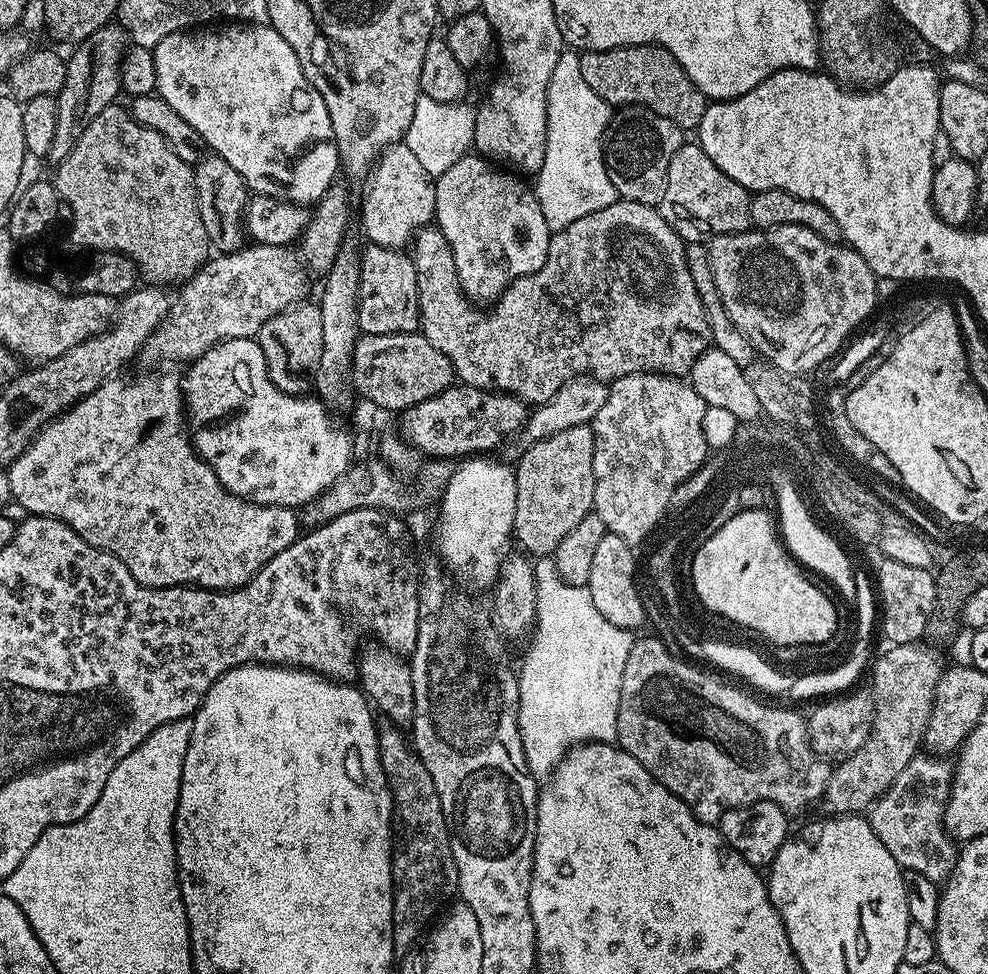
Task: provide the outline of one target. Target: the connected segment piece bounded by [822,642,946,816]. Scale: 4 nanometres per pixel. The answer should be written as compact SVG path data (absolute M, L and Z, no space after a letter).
M928 642L894 644L885 649L880 657L875 657L870 668L870 692L874 697L872 733L857 752L845 756L832 768L832 776L824 791L822 808L833 816L867 813L894 778L910 766L924 742L936 687L944 673L946 660L940 657L941 649Z

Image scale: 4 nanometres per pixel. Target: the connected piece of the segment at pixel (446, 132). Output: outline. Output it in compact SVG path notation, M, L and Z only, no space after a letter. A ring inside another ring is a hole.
M422 94L414 106L414 118L410 118L410 126L402 142L418 157L422 170L426 170L428 176L437 178L473 147L475 118L476 108L468 102L434 102L434 98Z

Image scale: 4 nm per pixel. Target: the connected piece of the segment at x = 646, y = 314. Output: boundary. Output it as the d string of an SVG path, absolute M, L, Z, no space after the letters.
M617 198L606 210L594 210L594 214L586 214L586 218L578 218L578 222L570 222L560 232L552 232L549 242L549 254L546 255L545 265L532 274L526 274L514 281L487 310L469 300L460 288L458 274L455 270L454 254L451 253L450 243L437 226L421 228L410 244L412 265L416 271L418 286L418 302L420 303L419 331L430 342L430 346L442 350L446 358L450 358L452 368L456 371L459 383L469 384L475 388L487 388L494 392L508 392L517 396L529 406L544 404L566 382L575 376L594 376L605 382L618 376L629 376L635 372L661 372L664 376L687 377L691 373L694 362L707 352L712 339L712 331L704 313L704 302L700 298L700 289L688 269L688 254L685 241L662 218L662 214L651 204L630 202Z

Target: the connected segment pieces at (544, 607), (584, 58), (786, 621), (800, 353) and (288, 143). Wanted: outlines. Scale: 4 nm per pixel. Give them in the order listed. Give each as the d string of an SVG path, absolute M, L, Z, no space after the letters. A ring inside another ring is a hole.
M552 558L537 559L532 569L536 579L536 619L531 633L532 645L524 656L524 665L518 668L518 726L530 774L537 781L544 782L562 762L569 748L578 744L610 744L615 741L622 670L626 670L626 658L630 658L634 636L629 629L614 626L598 614L598 606L594 606L594 598L590 598L587 587L568 586L558 576Z
M635 44L597 52L580 52L582 78L609 106L649 108L662 118L670 118L681 130L699 129L709 101L697 90L682 66L658 44Z
M763 507L746 509L729 518L712 536L706 538L692 560L693 590L707 611L715 612L725 621L733 620L760 636L772 645L774 641L796 643L802 640L823 640L837 622L833 597L823 592L815 579L807 580L800 571L801 565L790 555L778 535L778 524Z
M797 224L714 236L707 241L706 251L712 284L732 326L751 340L759 355L761 352L763 359L780 373L812 374L820 364L829 363L853 335L850 308L862 306L862 292L878 290L878 278L866 266L862 254L843 243L824 240L814 230Z
M224 22L219 26L197 26L191 30L175 32L162 38L162 42L158 42L158 46L152 49L152 57L156 71L156 92L168 103L170 110L178 110L178 114L182 114L182 118L186 122L190 122L190 126L194 126L201 141L207 147L209 144L212 147L209 149L215 155L230 162L230 166L234 166L234 170L238 170L249 193L269 196L275 200L288 200L291 204L312 206L322 198L322 194L326 194L330 185L337 183L342 165L336 149L336 141L332 138L330 114L326 110L326 102L322 102L322 94L318 94L318 90L314 90L314 86L306 78L306 74L302 70L302 62L298 62L298 54L294 54L294 46L290 46L290 42L286 42L286 38L282 38L282 34L278 34L278 30L274 30L268 24L249 24L247 22Z

